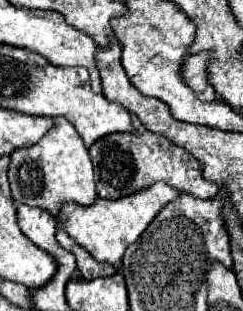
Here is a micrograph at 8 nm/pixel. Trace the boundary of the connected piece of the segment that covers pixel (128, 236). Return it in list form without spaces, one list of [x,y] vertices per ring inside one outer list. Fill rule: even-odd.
[[[155,183],[149,185],[147,189],[141,189],[139,193],[121,199],[97,197],[97,201],[87,207],[75,203],[63,203],[59,211],[59,225],[69,237],[73,237],[81,247],[85,247],[97,261],[107,261],[111,265],[117,265],[117,261],[121,261],[129,243],[133,243],[147,229],[147,225],[161,211],[161,207],[165,207],[169,201],[177,197],[179,191],[173,189],[171,185]]]

